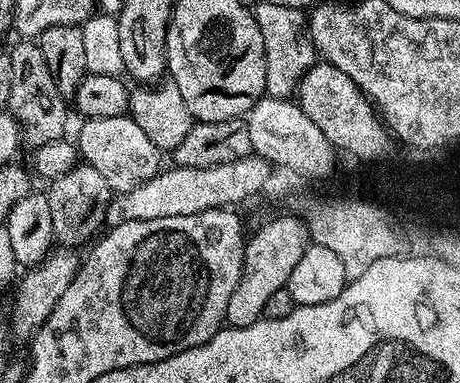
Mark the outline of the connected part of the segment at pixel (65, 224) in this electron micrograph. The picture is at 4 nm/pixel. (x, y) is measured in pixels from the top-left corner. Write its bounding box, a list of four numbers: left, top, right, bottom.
[45,162,113,246]

